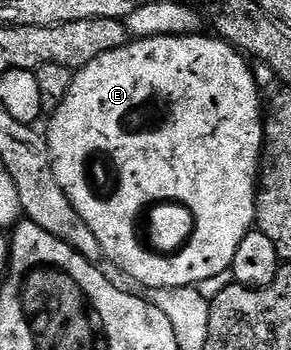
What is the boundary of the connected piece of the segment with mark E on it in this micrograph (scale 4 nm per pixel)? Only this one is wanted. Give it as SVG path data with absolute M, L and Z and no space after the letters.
M199 32L196 34L185 34L184 36L140 38L127 41L125 46L116 48L116 52L104 52L104 56L92 60L92 64L88 64L84 69L75 73L72 80L72 88L68 88L68 96L64 100L64 104L60 104L60 108L56 108L56 112L49 115L48 122L50 122L50 127L44 130L44 137L50 149L52 172L56 172L56 184L60 184L60 188L64 188L64 196L68 196L72 208L76 208L76 212L80 212L80 220L84 220L84 224L88 224L88 228L92 228L92 233L96 235L96 240L100 240L100 248L103 255L107 259L114 261L128 276L132 276L133 279L138 280L141 284L146 284L148 288L180 289L182 287L197 287L199 282L208 280L208 276L216 276L220 272L229 270L232 260L236 256L236 248L240 248L240 240L244 240L244 236L252 229L256 222L256 183L262 161L264 102L258 99L258 82L254 79L253 72L250 71L249 64L251 65L251 63L239 51L235 50L230 43L222 41L217 36L205 38L204 35L205 33Z

